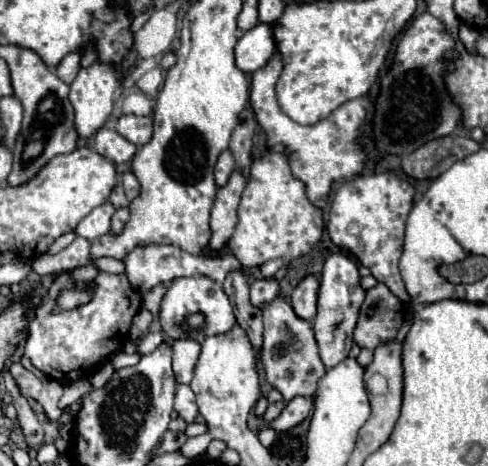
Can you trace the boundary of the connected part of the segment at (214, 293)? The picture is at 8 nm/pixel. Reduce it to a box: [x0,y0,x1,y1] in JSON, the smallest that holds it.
[159,277,237,343]

